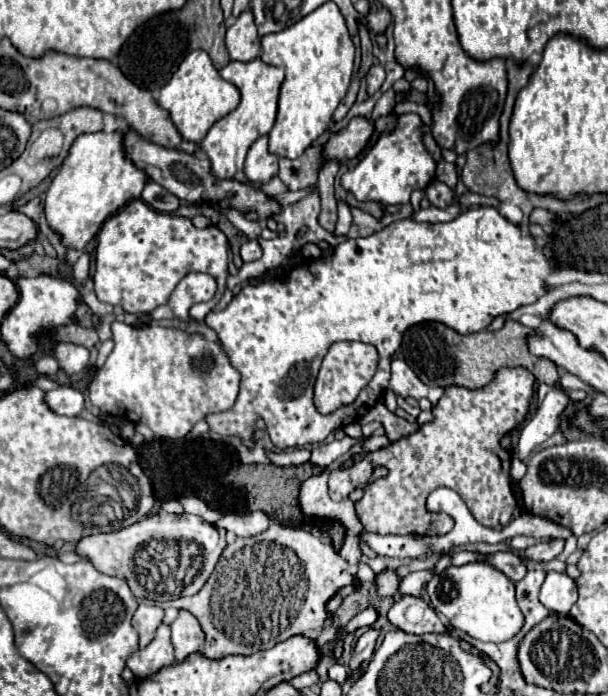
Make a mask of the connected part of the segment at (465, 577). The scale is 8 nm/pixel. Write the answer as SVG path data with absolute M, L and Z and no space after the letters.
M469 562L463 566L449 566L441 574L433 574L425 588L435 612L443 614L453 628L473 638L503 642L513 638L523 626L523 614L515 602L515 584L491 564Z

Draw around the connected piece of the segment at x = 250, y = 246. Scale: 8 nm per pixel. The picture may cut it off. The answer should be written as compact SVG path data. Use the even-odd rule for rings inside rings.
M249 240L241 246L241 258L243 262L253 262L253 260L259 260L261 258L261 246L257 240Z

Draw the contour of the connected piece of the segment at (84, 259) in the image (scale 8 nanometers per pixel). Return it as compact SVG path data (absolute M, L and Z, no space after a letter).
M83 252L79 256L79 260L73 264L73 272L75 272L75 282L79 282L79 284L87 278L87 274L89 274L89 254L87 252Z

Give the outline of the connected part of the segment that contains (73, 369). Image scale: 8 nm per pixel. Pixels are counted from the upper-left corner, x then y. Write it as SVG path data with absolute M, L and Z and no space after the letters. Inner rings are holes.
M57 342L55 346L55 358L59 360L61 368L69 374L79 374L85 370L87 362L89 362L89 350L77 344L69 344L69 342Z

